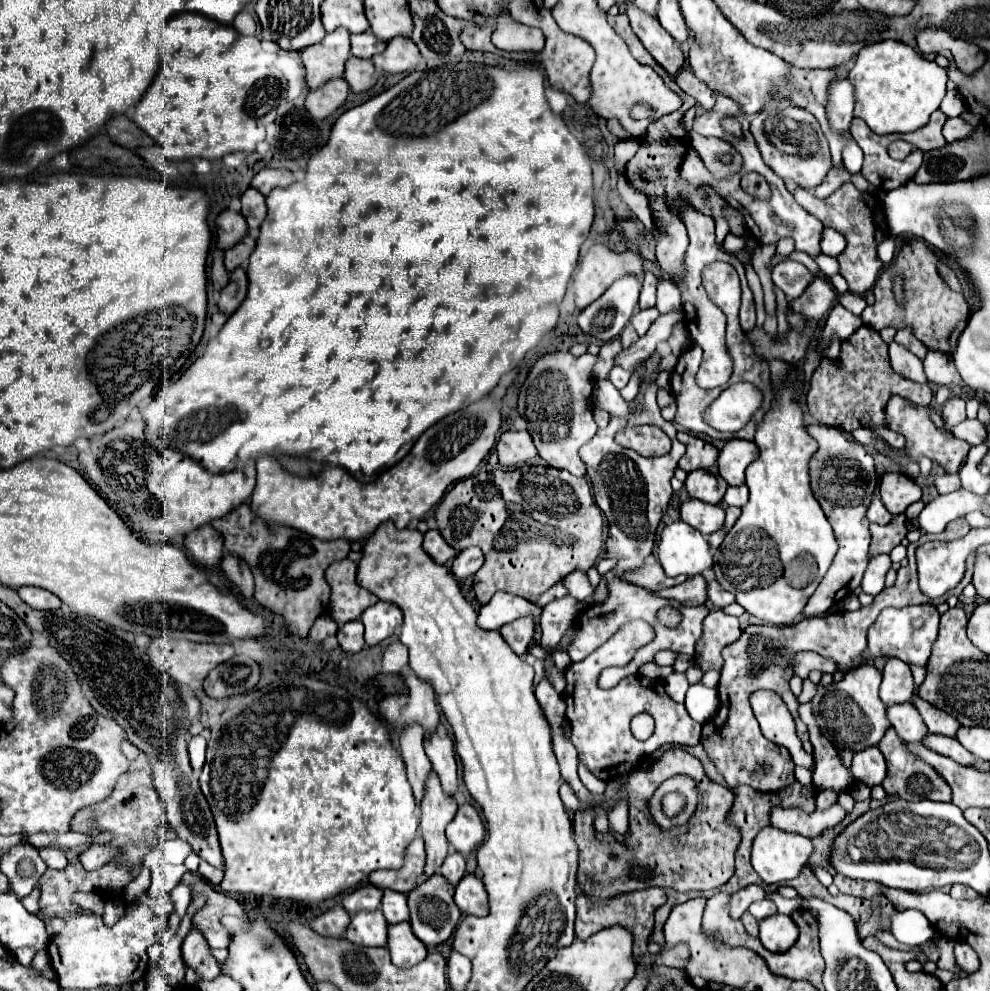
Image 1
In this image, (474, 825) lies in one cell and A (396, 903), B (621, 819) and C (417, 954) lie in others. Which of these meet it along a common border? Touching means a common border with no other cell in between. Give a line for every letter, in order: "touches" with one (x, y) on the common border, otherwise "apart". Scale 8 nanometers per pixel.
A: apart
B: apart
C: apart

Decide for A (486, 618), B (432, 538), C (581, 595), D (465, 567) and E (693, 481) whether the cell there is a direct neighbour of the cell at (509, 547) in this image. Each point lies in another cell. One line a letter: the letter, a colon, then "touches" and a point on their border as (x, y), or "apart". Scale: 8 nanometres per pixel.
A: touches (505, 591)
B: touches (445, 540)
C: touches (571, 572)
D: touches (482, 554)
E: apart

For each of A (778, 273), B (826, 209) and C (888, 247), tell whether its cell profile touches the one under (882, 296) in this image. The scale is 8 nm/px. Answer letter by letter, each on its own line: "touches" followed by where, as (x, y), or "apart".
A: apart
B: touches (877, 277)
C: touches (894, 258)

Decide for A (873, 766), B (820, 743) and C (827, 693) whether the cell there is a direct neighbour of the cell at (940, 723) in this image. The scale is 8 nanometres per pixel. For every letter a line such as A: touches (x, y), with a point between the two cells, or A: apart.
A: apart
B: apart
C: apart

